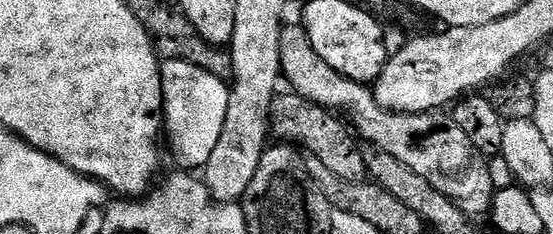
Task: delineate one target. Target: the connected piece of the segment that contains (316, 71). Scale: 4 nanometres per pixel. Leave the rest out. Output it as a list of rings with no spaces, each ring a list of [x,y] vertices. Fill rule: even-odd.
[[[284,25],[281,36],[281,71],[294,93],[313,104],[323,106],[332,112],[341,112],[344,119],[351,118],[350,125],[354,133],[364,143],[372,142],[374,149],[381,153],[388,153],[394,159],[401,160],[406,167],[411,168],[418,175],[429,180],[437,192],[450,198],[451,202],[461,212],[477,216],[486,215],[491,209],[491,201],[495,199],[495,185],[489,176],[488,159],[469,144],[469,136],[457,128],[454,117],[443,112],[430,114],[402,114],[392,110],[383,110],[377,104],[374,89],[370,85],[349,80],[341,76],[317,52],[313,52],[313,44],[309,44],[309,36],[302,25]]]

